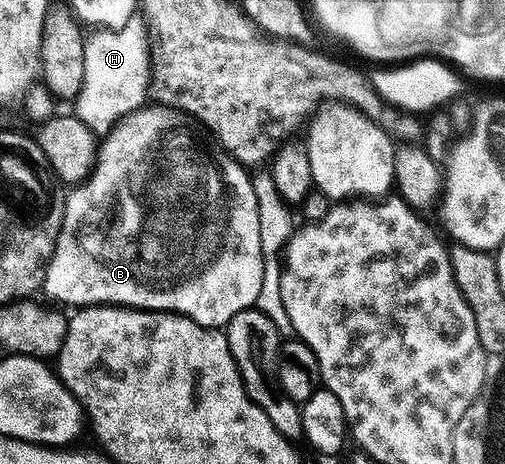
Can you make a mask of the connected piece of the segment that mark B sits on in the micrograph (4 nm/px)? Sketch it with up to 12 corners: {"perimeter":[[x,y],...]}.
{"perimeter":[[149,103],[64,197],[57,305],[223,329],[264,255],[249,169]]}

